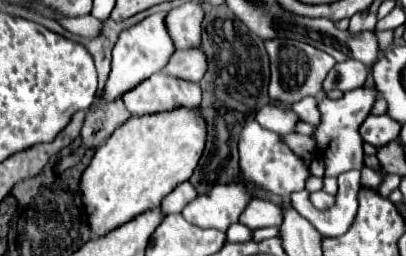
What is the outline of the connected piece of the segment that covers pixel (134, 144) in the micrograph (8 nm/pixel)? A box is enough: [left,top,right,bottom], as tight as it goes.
[82,106,206,236]

